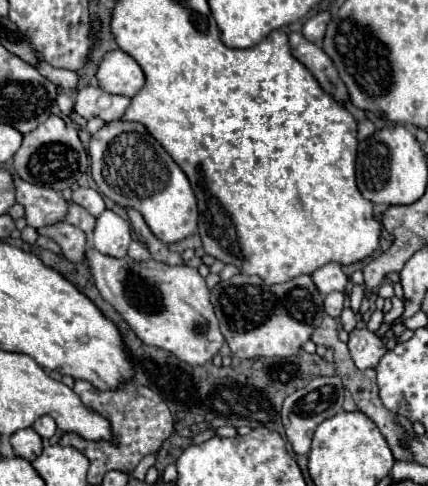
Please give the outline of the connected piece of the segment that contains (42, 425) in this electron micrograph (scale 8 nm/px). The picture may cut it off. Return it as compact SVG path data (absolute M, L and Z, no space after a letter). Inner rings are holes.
M51 415L39 417L31 427L33 427L43 439L49 439L49 437L53 437L53 435L57 433L57 423L55 423L55 419L53 419Z

